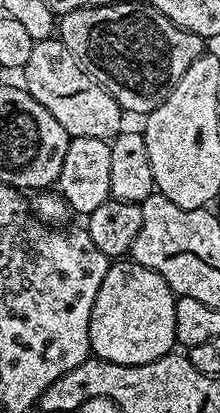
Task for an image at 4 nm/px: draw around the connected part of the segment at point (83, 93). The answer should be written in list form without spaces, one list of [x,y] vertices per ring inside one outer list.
[[[58,39],[37,41],[29,54],[29,63],[25,63],[21,71],[21,77],[27,93],[33,95],[33,99],[37,99],[37,103],[41,103],[41,107],[45,107],[45,111],[49,111],[49,115],[53,115],[53,119],[61,123],[61,127],[65,127],[68,137],[88,137],[110,142],[124,132],[125,110],[117,103],[117,99],[113,99],[113,95],[109,95],[109,91],[105,91],[105,87],[101,87],[101,83],[92,79],[91,74],[80,65],[73,51],[69,51],[69,47],[65,47],[63,41]]]

